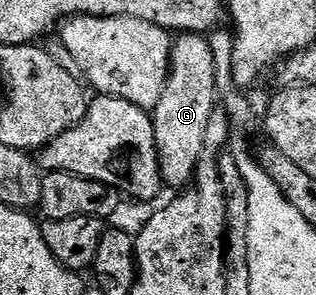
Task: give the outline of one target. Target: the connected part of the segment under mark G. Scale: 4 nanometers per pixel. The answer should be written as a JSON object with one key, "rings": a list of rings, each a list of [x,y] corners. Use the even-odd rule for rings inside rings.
{"rings":[[[180,34],[172,41],[171,69],[151,119],[163,185],[172,186],[175,192],[194,183],[195,169],[205,148],[205,132],[209,132],[209,120],[217,108],[215,54],[207,41],[201,34]]]}

